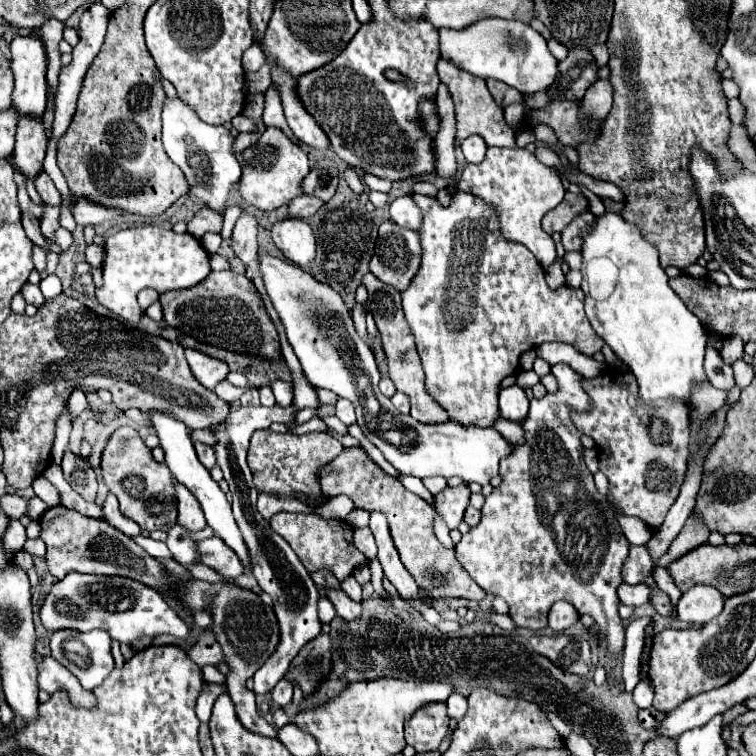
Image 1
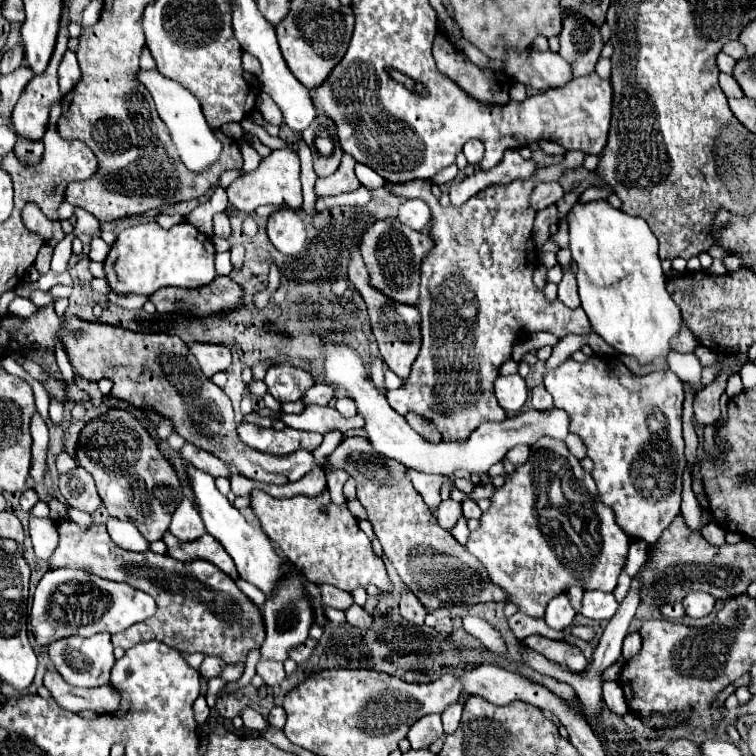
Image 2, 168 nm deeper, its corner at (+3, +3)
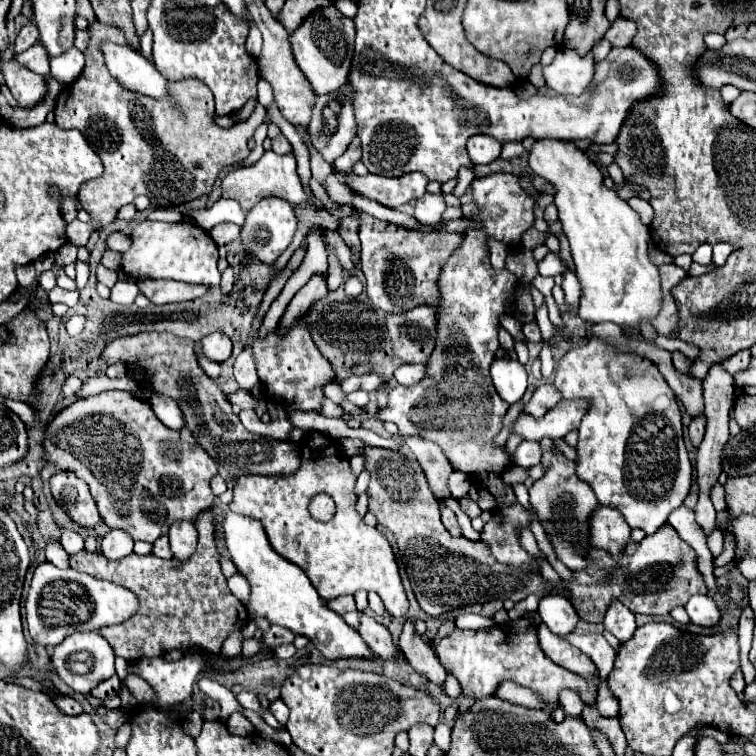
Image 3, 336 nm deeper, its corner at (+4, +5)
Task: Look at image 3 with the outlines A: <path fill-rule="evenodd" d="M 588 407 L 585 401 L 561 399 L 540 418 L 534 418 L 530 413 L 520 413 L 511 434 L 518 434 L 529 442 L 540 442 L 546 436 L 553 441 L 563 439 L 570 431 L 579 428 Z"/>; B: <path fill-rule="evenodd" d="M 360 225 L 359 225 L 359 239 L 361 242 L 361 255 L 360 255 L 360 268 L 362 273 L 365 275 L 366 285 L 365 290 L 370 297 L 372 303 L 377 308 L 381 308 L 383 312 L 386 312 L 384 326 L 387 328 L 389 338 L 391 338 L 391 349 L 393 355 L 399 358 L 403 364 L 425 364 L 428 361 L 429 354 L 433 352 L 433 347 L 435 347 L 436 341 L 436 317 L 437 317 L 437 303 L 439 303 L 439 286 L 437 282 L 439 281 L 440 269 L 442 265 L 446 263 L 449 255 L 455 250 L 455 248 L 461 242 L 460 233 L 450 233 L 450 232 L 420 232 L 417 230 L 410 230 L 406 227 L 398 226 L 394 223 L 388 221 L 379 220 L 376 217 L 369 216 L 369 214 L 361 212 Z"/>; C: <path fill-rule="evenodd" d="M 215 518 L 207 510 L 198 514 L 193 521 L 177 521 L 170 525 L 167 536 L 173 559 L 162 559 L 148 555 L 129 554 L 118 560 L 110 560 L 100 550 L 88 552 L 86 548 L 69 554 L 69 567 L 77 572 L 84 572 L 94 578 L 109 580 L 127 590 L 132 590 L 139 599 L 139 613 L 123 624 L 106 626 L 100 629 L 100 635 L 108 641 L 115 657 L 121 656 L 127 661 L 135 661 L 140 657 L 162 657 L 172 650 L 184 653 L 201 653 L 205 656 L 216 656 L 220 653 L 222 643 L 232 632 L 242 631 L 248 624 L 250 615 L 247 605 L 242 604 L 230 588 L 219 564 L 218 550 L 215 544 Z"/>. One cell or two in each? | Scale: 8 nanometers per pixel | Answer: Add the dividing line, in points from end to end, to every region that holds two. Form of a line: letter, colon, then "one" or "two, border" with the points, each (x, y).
A: one
B: two, border (436, 307), (419, 304), (400, 313), (386, 313)
C: two, border (193, 520), (197, 532), (195, 549), (191, 556), (183, 561), (172, 559)

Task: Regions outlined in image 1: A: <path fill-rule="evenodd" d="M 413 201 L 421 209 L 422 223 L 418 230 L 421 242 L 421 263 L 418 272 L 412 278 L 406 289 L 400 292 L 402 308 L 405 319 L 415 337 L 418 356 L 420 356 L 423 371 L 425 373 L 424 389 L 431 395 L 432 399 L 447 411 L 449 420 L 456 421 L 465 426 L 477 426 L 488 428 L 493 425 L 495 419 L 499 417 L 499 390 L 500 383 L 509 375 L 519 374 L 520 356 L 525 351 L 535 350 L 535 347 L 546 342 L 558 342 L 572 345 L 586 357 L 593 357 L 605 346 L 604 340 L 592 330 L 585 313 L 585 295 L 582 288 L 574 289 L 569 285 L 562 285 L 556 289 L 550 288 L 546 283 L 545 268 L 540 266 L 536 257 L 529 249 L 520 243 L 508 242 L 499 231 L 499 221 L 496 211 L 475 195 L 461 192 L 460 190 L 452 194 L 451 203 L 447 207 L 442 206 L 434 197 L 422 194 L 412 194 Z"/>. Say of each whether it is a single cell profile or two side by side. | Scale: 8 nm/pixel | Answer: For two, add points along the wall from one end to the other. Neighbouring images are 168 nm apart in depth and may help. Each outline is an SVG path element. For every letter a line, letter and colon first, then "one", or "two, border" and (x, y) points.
A: one

